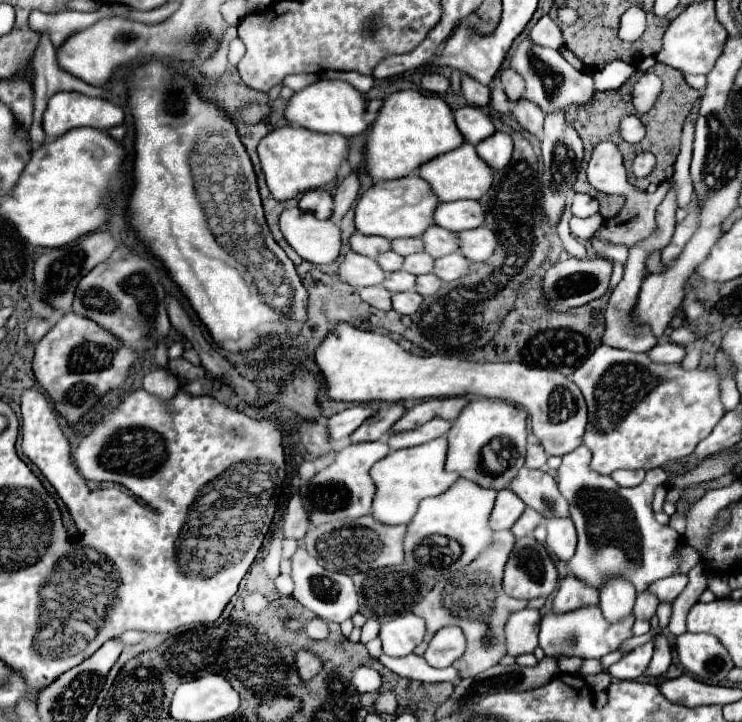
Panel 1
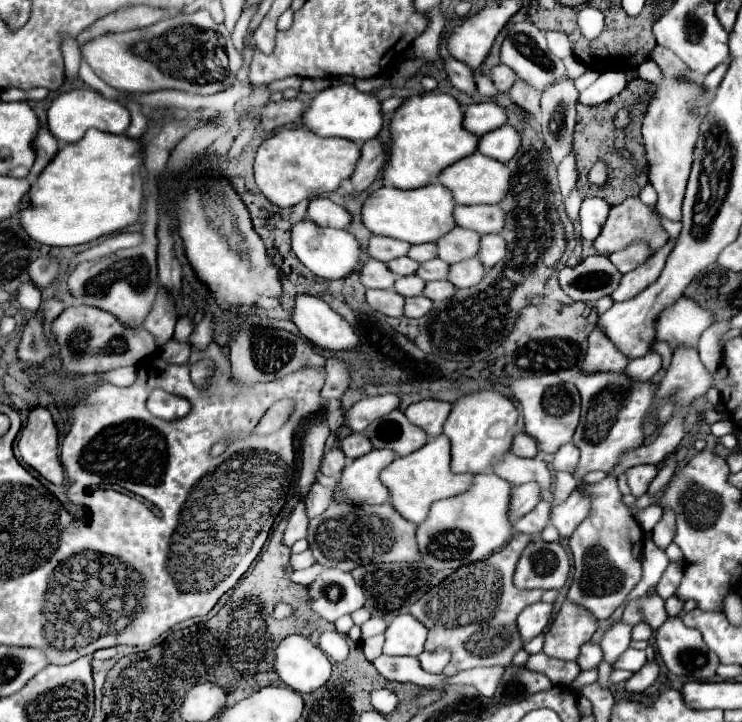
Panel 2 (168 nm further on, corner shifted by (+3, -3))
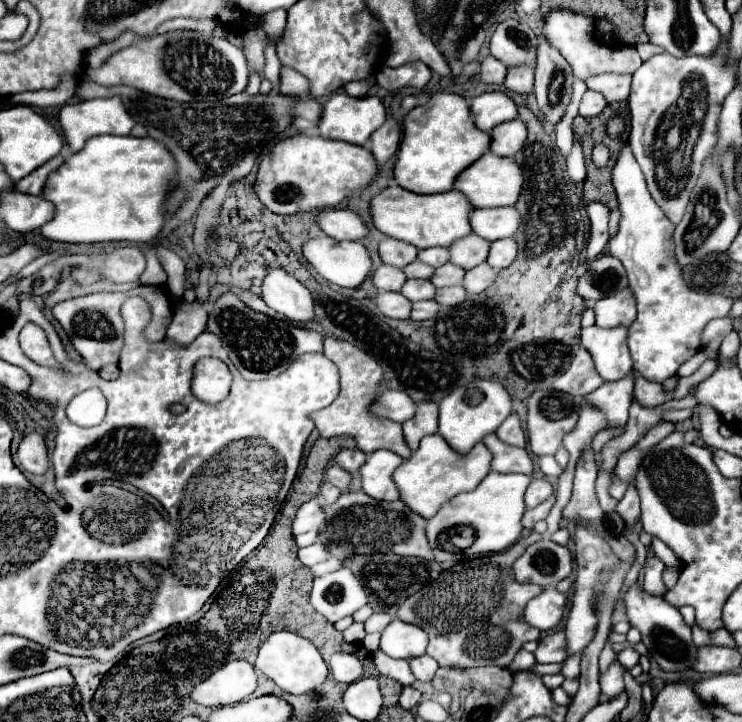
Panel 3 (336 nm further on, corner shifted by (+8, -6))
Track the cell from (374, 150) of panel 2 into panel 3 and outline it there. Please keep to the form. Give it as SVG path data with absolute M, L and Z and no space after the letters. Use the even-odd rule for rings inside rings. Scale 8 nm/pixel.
M387 119L387 123L383 123L383 127L379 127L371 135L367 149L373 153L377 165L387 163L395 155L395 151L399 147L399 139L401 139L401 127L393 119Z

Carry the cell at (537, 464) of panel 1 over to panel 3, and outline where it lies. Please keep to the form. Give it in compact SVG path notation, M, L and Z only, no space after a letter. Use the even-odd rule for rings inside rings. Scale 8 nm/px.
M511 413L509 419L505 419L505 423L497 429L497 437L501 441L505 441L509 445L515 445L515 447L521 447L521 449L525 449L525 445L527 445L521 423L519 423L519 417L515 413Z

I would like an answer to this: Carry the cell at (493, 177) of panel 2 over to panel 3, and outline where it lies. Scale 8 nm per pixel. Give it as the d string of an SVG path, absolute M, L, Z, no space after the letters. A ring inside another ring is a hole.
M485 153L477 163L469 165L461 175L457 175L453 189L463 193L473 207L505 207L505 205L515 205L517 195L521 191L521 169L513 159L507 157L497 157L493 153Z

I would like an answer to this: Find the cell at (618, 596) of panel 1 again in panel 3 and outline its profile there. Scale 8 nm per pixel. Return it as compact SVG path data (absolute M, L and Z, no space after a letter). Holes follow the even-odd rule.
M615 659L605 673L601 673L601 691L611 699L613 695L619 695L623 689L625 689L625 683L623 683L623 673L625 673L625 667L619 663L619 659Z

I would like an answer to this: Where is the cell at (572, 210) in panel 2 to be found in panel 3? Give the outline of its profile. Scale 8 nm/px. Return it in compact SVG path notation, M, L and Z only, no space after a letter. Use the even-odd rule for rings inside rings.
M577 139L573 141L573 151L567 159L567 173L569 173L569 179L573 183L581 183L585 179L585 165L583 165L583 151L581 151L581 145L577 143Z

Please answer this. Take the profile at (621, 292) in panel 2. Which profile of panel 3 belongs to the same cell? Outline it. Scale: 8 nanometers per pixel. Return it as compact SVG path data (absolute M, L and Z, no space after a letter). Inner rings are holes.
M629 287L619 291L617 295L609 295L595 303L595 315L599 327L617 327L617 325L631 325L637 309L635 309L635 295Z

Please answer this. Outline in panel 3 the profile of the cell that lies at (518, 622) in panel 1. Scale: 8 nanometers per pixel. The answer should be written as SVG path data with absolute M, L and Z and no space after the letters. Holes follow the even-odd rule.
M545 589L541 595L531 599L523 611L523 621L539 631L553 629L565 611L565 593L557 593L555 589Z

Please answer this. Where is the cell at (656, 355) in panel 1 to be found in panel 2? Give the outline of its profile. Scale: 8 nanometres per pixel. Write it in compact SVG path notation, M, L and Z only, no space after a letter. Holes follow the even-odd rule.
M648 352L646 356L638 358L638 360L630 360L628 366L624 368L626 376L630 376L632 380L650 380L662 366L662 358L656 352Z

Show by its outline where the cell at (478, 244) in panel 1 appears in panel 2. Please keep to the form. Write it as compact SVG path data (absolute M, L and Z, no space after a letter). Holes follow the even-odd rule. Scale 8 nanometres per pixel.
M486 234L482 236L482 248L478 258L482 260L482 264L486 268L492 268L494 264L498 264L502 260L502 256L506 256L506 242L500 234Z

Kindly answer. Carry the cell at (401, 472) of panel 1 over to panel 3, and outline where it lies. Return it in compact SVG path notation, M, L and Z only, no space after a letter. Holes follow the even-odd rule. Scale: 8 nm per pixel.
M435 433L421 439L419 449L393 471L393 481L399 489L401 501L423 519L431 519L437 513L437 509L455 495L473 491L489 473L489 463L491 455L483 443L473 447L469 455L457 455L445 443L445 439L439 433Z

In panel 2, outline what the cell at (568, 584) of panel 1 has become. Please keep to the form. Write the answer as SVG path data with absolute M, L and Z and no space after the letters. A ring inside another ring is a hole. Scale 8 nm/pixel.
M564 602L556 620L546 632L546 642L542 652L560 660L576 660L580 646L592 638L598 622L584 608Z

